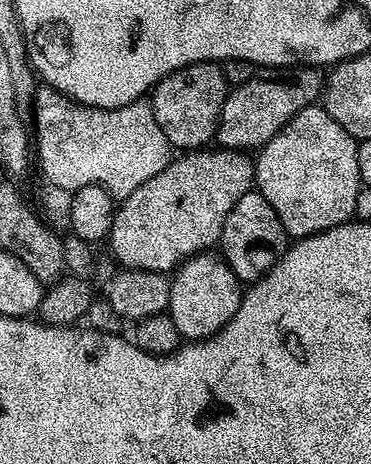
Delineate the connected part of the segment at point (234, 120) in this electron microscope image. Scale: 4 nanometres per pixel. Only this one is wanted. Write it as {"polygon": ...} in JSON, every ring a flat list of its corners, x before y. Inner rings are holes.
{"polygon":[[312,65,293,67,266,67,255,72,248,83,233,86,227,92,226,102,218,120,216,141,221,148,239,151,257,151,300,111,315,104,324,93,324,73]]}

